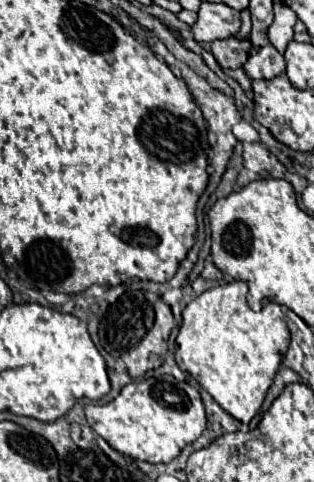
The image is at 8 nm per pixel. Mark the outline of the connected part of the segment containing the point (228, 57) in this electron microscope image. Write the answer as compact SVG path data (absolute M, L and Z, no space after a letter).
M229 37L229 39L217 39L211 43L211 53L215 55L217 63L223 69L237 69L243 67L249 51L253 49L251 39L237 39L237 37Z

